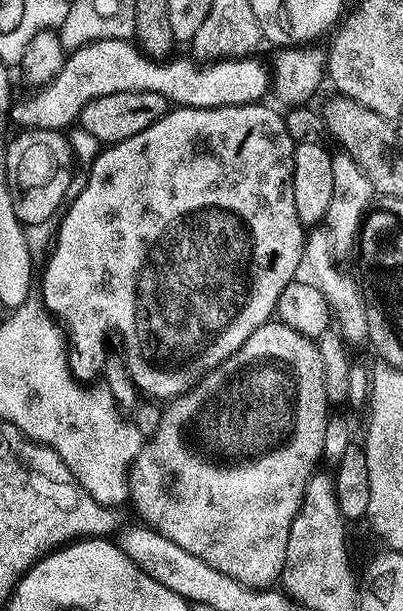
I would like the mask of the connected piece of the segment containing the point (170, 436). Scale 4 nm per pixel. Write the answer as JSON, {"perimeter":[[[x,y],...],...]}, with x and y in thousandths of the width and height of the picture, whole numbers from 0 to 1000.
{"perimeter":[[[665,527],[643,532],[638,540],[628,540],[628,547],[620,547],[608,561],[576,579],[573,584],[558,586],[548,596],[536,601],[526,609],[516,610],[506,617],[504,624],[481,638],[467,642],[462,646],[444,650],[432,658],[417,660],[412,666],[402,669],[402,681],[397,684],[397,696],[390,700],[385,715],[372,718],[365,725],[357,725],[355,735],[345,740],[342,751],[335,753],[325,766],[325,810],[320,813],[323,823],[335,823],[335,831],[345,836],[347,845],[362,863],[382,864],[409,881],[419,881],[429,887],[439,887],[439,894],[449,894],[449,900],[469,900],[469,907],[479,907],[489,913],[499,913],[499,920],[519,920],[519,926],[529,926],[529,933],[548,933],[548,939],[568,939],[568,946],[578,946],[588,953],[598,953],[608,959],[620,962],[650,962],[660,964],[665,959],[695,948],[702,939],[702,928],[707,926],[707,913],[712,912],[712,895],[717,894],[717,867],[727,861],[732,853],[732,843],[737,835],[747,828],[752,820],[752,804],[762,794],[762,786],[769,782],[774,773],[784,771],[787,759],[782,751],[794,751],[801,746],[801,725],[806,723],[806,697],[816,686],[816,656],[806,645],[806,619],[801,617],[801,601],[797,599],[797,579],[792,578],[792,565],[779,556],[769,556],[767,552],[747,548],[737,540],[720,537],[715,530],[700,527]]]}

